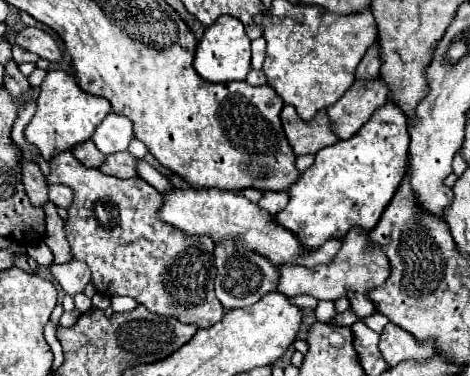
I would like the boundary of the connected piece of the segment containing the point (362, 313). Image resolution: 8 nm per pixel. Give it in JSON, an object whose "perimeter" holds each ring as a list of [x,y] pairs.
{"perimeter":[[[348,297],[352,303],[352,311],[358,315],[358,319],[366,319],[376,313],[374,303],[368,297]]]}

